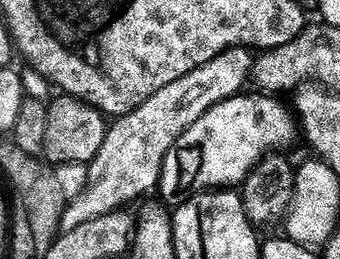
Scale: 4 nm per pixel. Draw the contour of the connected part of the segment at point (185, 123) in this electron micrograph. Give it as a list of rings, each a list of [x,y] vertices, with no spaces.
[[[228,50],[222,56],[218,56],[214,60],[210,60],[210,64],[202,64],[202,68],[198,68],[194,72],[190,72],[186,76],[182,76],[182,80],[174,80],[174,84],[170,84],[167,88],[162,88],[162,92],[154,92],[154,96],[150,96],[150,100],[146,100],[146,104],[142,104],[142,108],[134,108],[134,112],[130,112],[129,114],[124,114],[121,118],[115,119],[108,126],[108,134],[104,138],[104,143],[102,144],[102,148],[98,152],[98,156],[91,162],[91,164],[87,167],[88,170],[88,187],[85,188],[84,191],[81,192],[80,198],[73,197],[71,199],[70,205],[64,210],[64,220],[61,226],[63,232],[74,232],[74,228],[78,228],[82,224],[86,224],[90,220],[94,220],[98,216],[106,216],[107,214],[115,214],[119,211],[128,200],[132,200],[134,198],[143,199],[145,196],[143,194],[148,194],[157,189],[160,184],[160,178],[163,176],[163,164],[166,160],[166,156],[168,153],[176,146],[176,141],[185,134],[190,127],[195,124],[198,119],[206,112],[210,112],[210,108],[214,108],[218,105],[219,102],[224,102],[228,98],[237,97],[238,89],[236,90],[236,57],[238,57],[237,51]]]

